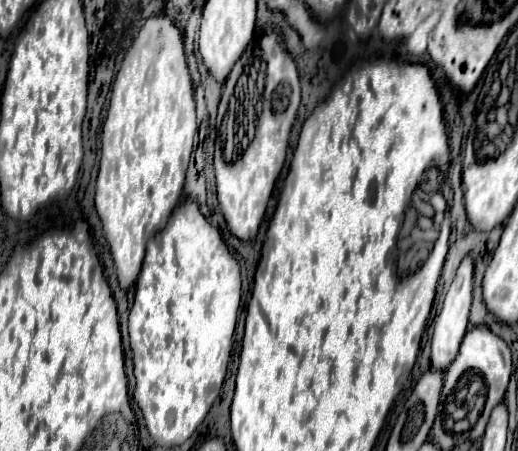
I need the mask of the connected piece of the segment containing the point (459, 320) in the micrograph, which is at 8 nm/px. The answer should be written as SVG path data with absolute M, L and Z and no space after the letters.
M465 255L453 281L451 287L445 295L441 313L435 321L435 329L433 329L433 339L431 339L431 365L435 369L445 369L445 365L449 365L449 361L453 361L453 357L457 355L461 337L467 331L467 323L469 323L469 307L471 307L471 295L473 295L473 255Z

